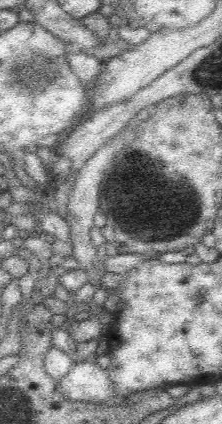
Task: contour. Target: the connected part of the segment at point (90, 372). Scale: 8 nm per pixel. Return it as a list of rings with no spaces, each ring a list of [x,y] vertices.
[[[91,357],[74,362],[69,371],[58,380],[58,385],[59,394],[73,402],[97,404],[114,397],[117,399],[105,368]]]

